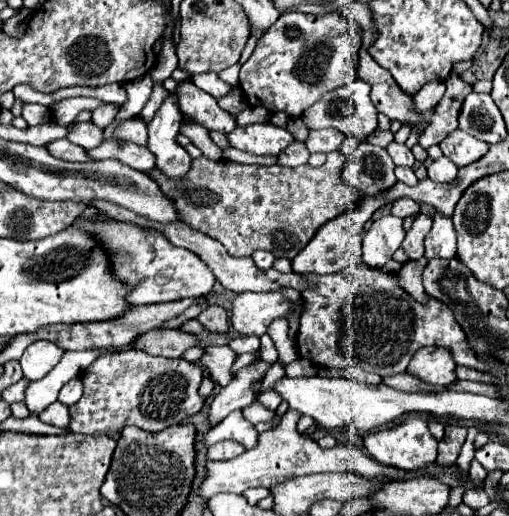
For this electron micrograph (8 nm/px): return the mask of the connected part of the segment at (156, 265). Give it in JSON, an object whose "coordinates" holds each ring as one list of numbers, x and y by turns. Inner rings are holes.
{"coordinates":[[89,207,75,223,77,223,77,227,95,233,99,237,101,245,105,247,105,251,109,251,115,277,133,287,133,291,129,293,131,305,169,303,169,301,179,301,179,299,187,299,187,297,197,299,197,297,207,295,217,281,213,271,209,267,205,267,205,261,201,261,199,255,185,251,181,247,173,247,157,231,125,225,117,219,111,219,103,213,99,213,95,207],[91,217,99,217,99,219,87,221]]}

